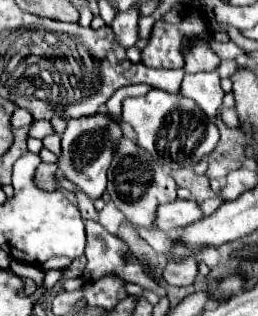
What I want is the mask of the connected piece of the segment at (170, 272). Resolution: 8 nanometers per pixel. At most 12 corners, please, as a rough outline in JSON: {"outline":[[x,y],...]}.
{"outline":[[197,260],[169,262],[163,278],[171,286],[189,286]]}

